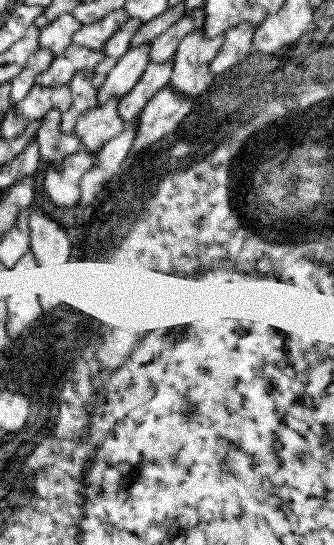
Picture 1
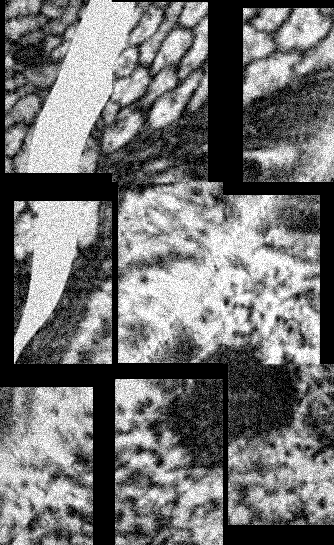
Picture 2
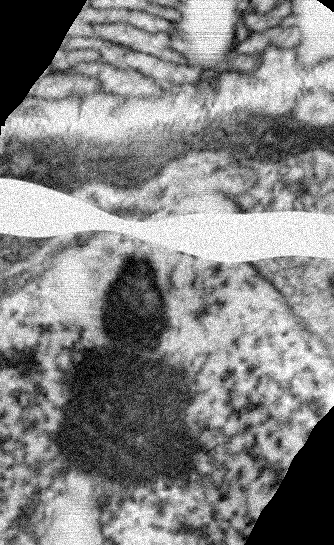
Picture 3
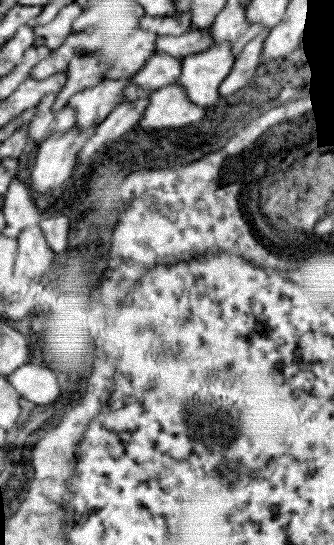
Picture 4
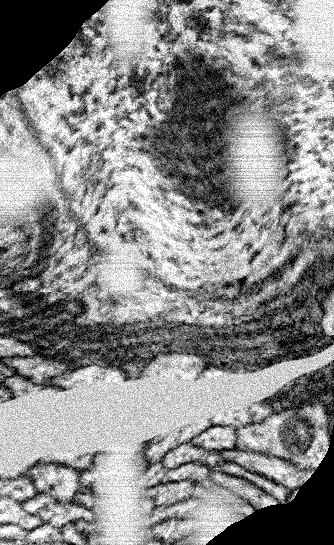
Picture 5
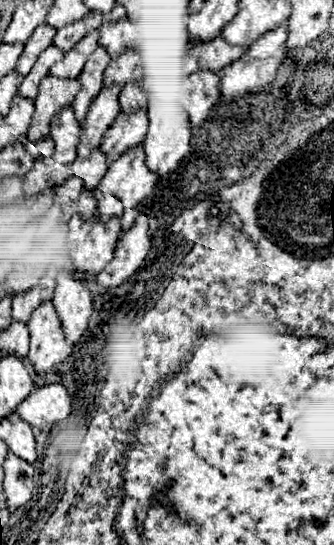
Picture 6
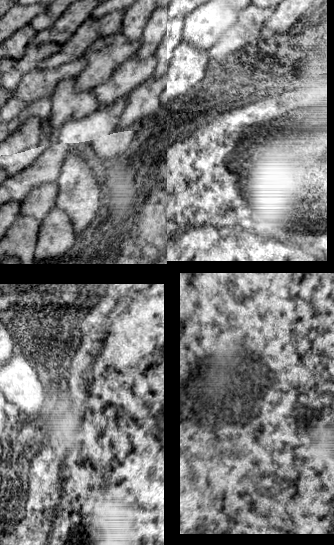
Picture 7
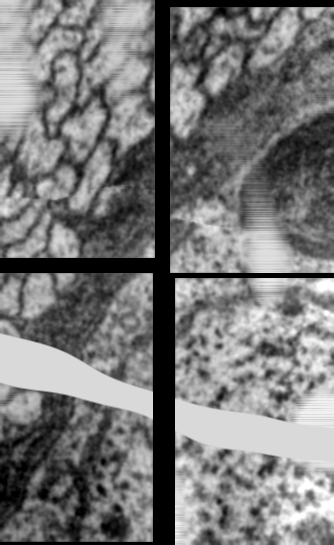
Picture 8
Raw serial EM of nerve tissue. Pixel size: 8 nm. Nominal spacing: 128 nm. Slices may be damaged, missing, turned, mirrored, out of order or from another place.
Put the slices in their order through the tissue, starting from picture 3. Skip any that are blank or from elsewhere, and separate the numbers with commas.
3, 2, 5, 7, 4, 1, 8, 6

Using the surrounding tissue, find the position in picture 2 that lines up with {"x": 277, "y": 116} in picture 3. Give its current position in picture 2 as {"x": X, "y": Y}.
{"x": 150, "y": 126}

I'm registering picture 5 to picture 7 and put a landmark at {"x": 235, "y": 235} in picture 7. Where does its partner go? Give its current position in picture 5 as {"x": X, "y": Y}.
{"x": 88, "y": 211}

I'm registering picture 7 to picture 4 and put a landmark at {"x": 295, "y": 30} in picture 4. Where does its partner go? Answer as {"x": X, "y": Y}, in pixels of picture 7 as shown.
{"x": 288, "y": 28}

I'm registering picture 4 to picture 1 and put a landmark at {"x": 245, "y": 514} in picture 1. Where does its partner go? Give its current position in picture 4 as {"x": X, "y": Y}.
{"x": 254, "y": 514}

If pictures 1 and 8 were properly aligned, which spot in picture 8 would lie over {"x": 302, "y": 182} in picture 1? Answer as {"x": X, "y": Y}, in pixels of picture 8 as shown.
{"x": 304, "y": 203}

